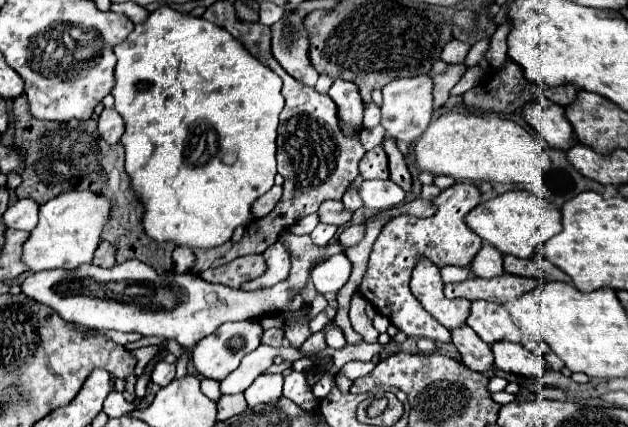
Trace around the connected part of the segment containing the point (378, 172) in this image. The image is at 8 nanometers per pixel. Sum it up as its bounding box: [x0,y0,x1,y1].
[359,146,389,180]

